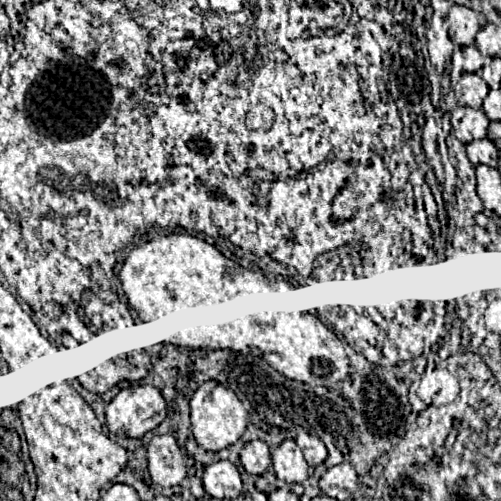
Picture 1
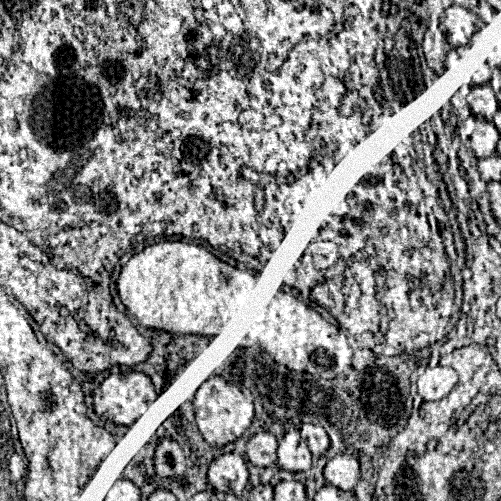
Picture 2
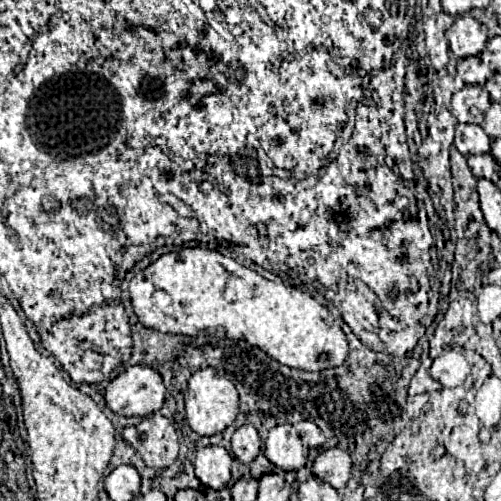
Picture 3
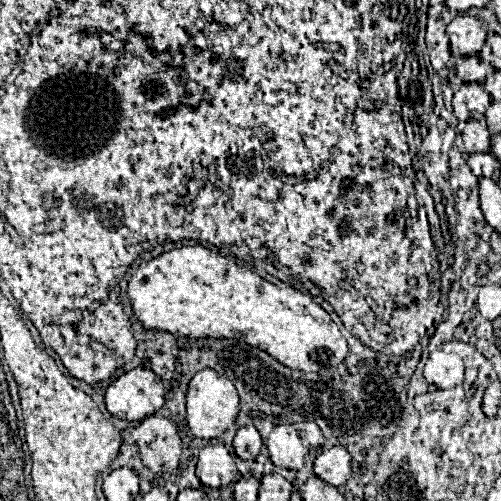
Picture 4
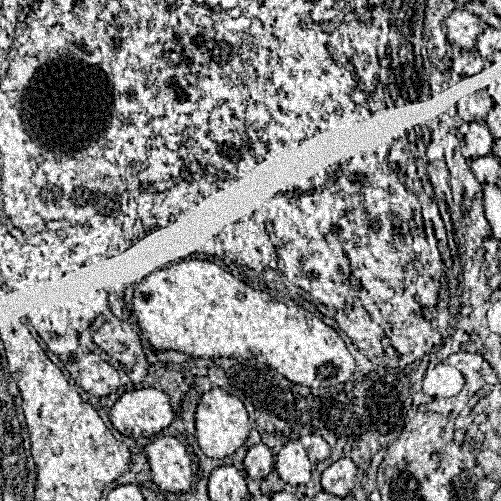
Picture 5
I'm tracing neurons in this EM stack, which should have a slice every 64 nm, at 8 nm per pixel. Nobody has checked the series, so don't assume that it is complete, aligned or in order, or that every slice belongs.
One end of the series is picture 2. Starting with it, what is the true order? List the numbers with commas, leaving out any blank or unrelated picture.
2, 1, 5, 4, 3

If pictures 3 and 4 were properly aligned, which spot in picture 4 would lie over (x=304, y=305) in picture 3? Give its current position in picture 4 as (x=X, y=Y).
(x=304, y=305)

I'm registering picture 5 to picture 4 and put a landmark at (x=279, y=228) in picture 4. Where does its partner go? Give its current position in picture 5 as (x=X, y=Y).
(x=286, y=242)

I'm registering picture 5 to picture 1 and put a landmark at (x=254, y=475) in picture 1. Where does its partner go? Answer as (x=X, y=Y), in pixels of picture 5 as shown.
(x=259, y=479)

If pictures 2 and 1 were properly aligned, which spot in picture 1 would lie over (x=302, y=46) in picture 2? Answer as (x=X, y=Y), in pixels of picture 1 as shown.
(x=309, y=42)

